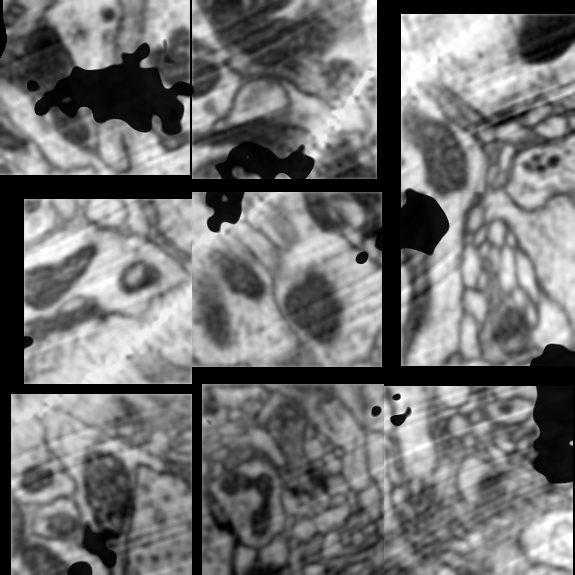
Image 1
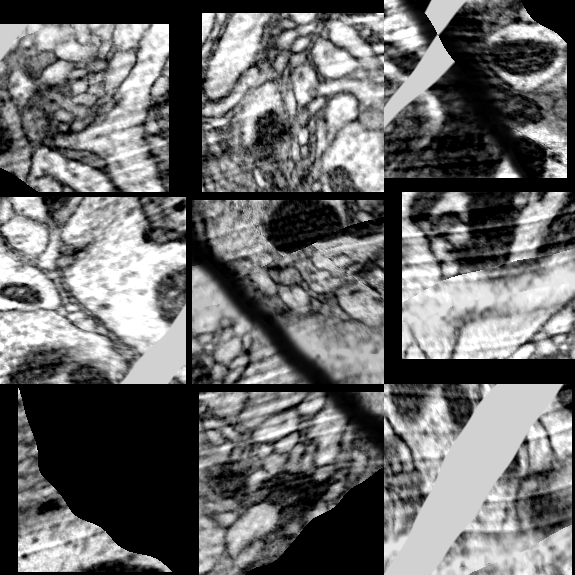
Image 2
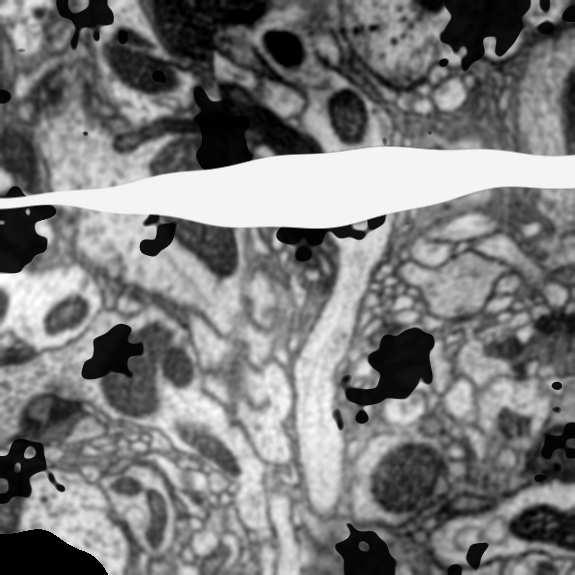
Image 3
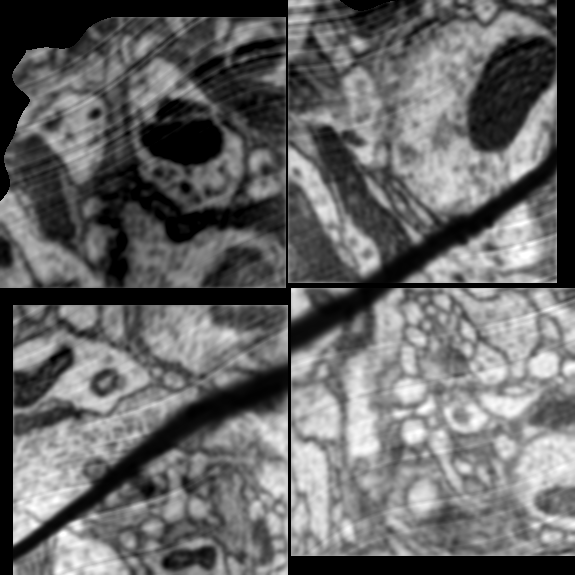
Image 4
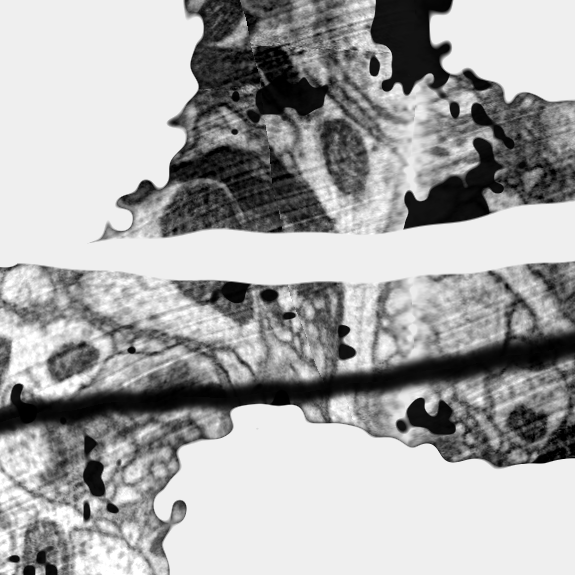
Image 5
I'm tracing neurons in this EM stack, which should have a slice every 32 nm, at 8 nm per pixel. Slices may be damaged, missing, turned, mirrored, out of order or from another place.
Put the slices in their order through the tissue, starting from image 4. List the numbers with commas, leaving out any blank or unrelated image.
4, 1, 2, 5, 3

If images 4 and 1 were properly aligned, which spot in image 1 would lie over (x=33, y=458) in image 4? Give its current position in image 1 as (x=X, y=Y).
(x=57, y=374)

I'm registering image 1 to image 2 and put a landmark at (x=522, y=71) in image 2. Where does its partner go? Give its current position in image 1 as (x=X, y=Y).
(x=286, y=0)

